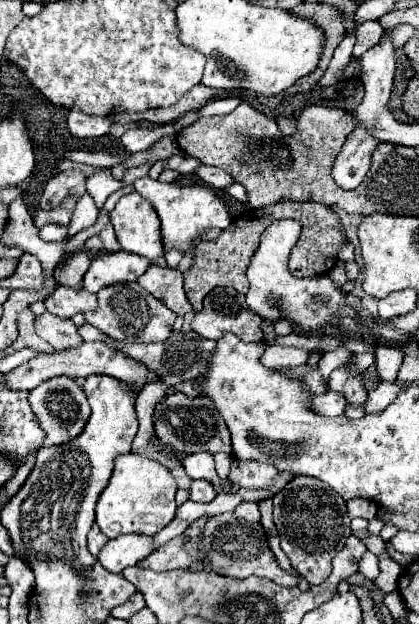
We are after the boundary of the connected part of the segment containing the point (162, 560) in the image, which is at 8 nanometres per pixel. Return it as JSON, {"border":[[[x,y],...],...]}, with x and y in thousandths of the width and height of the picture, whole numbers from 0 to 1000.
{"border":[[[554,821],[520,824],[520,827],[477,827],[439,856],[411,862],[401,872],[368,881],[329,907],[368,915],[496,913],[496,917],[516,917],[554,926],[592,926],[606,920],[606,923],[644,926],[673,939],[711,936],[706,923],[678,917],[663,907],[654,888],[640,878],[640,865],[625,840],[601,840],[568,827],[558,830]]]}

